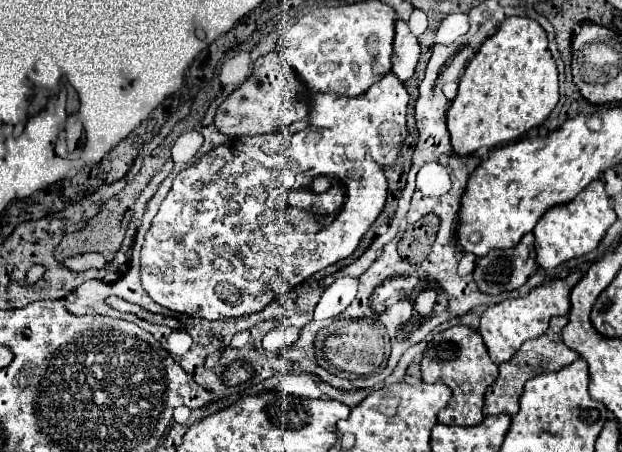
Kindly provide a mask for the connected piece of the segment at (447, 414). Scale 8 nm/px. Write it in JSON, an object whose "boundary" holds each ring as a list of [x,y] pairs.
{"boundary":[[[465,325],[449,327],[433,337],[433,343],[427,343],[427,349],[423,353],[421,361],[421,377],[423,383],[445,383],[453,395],[445,409],[439,411],[437,421],[445,425],[477,425],[483,421],[483,395],[491,387],[491,383],[497,379],[499,369],[489,359],[489,353],[485,349],[485,343],[481,335]]]}

